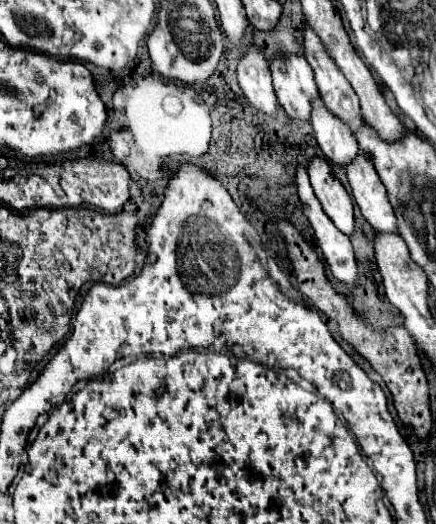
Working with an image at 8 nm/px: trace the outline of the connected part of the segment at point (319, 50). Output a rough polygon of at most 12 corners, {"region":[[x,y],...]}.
{"region":[[307,27],[305,59],[325,107],[355,133],[359,99]]}

